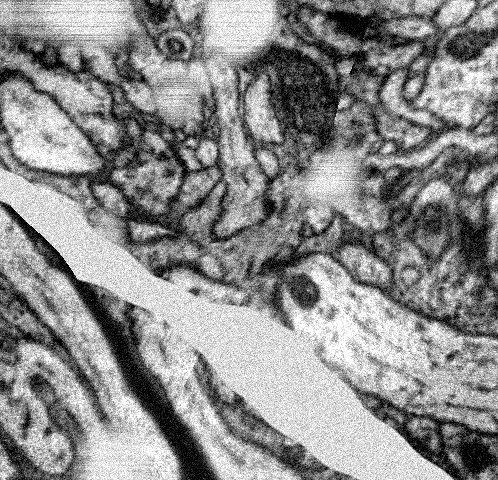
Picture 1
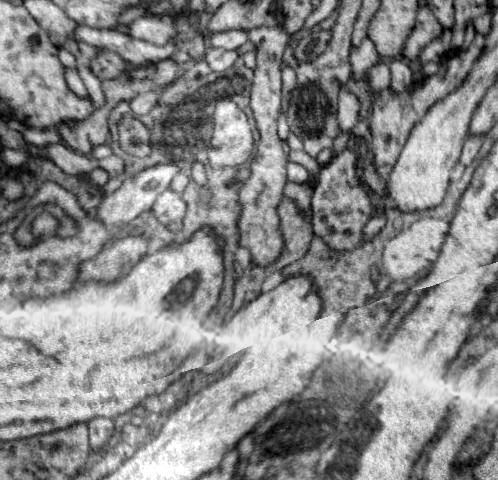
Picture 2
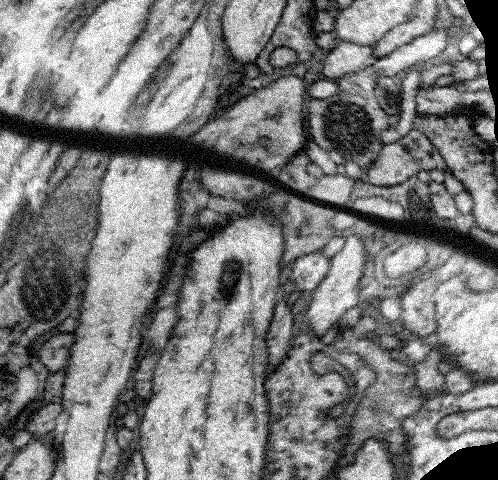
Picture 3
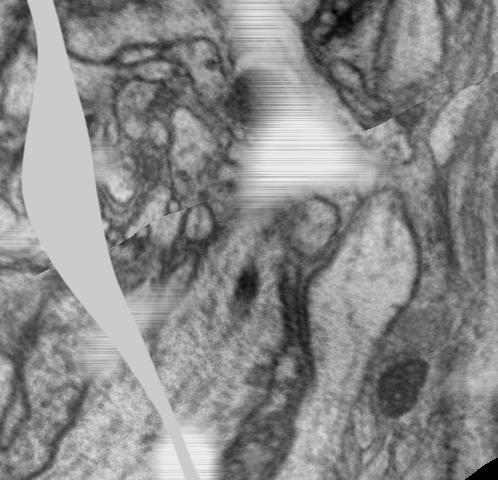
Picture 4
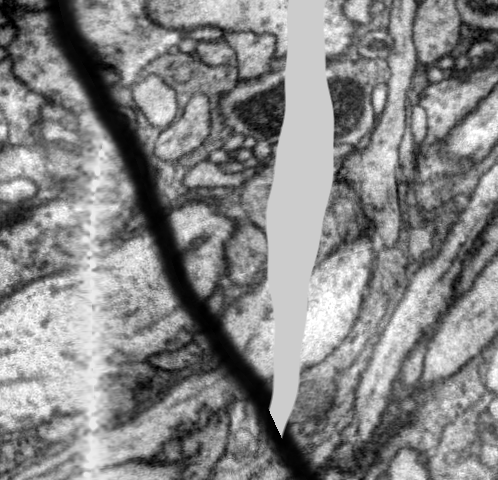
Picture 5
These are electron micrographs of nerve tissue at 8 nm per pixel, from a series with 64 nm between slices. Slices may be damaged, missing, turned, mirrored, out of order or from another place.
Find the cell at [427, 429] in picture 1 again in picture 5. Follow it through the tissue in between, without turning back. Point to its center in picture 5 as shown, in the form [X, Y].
[61, 428]

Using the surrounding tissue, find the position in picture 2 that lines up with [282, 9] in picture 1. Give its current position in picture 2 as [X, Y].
[199, 55]

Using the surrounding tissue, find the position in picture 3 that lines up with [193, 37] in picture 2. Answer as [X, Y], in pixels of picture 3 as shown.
[480, 224]

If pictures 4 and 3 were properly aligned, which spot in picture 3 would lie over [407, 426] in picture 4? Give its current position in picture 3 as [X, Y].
[11, 315]

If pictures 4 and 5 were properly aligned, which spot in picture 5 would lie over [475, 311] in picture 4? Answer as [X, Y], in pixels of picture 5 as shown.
[369, 402]

